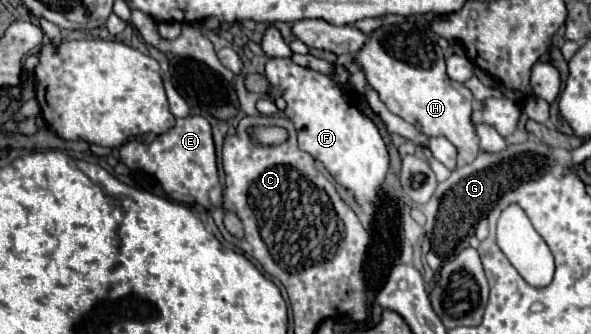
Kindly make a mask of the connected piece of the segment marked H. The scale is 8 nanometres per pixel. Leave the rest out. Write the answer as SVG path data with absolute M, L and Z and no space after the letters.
M403 21L397 25L383 25L369 33L367 43L361 47L361 51L355 53L355 63L361 67L361 71L365 71L367 83L379 93L381 101L387 105L391 113L415 125L427 137L439 137L439 135L447 137L459 149L459 159L457 159L459 167L473 163L473 159L479 155L479 139L471 123L473 95L465 85L447 77L445 57L437 43L437 35L431 31L431 27L427 27L423 21Z

